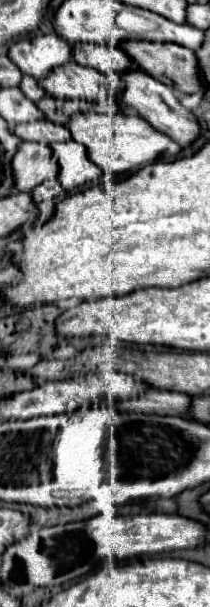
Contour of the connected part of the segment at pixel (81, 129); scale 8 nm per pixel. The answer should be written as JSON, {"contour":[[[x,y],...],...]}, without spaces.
{"contour":[[[86,112],[78,116],[70,116],[70,124],[66,128],[72,134],[72,140],[86,146],[88,158],[110,174],[122,174],[132,170],[134,166],[146,166],[148,162],[154,162],[166,154],[176,156],[182,148],[170,140],[166,134],[150,128],[146,120],[134,114],[96,114]]]}

